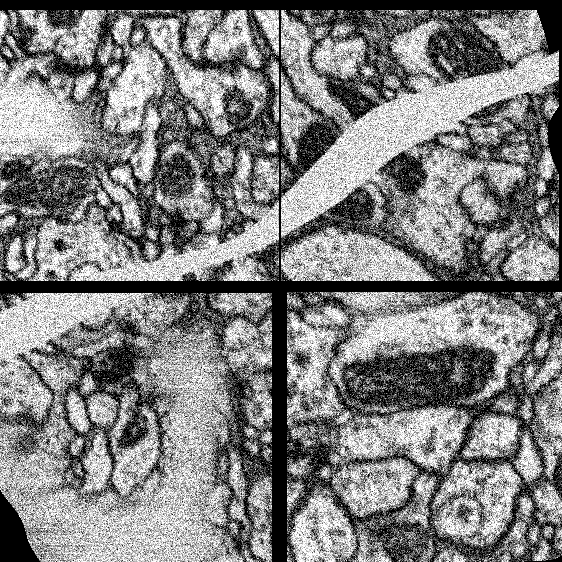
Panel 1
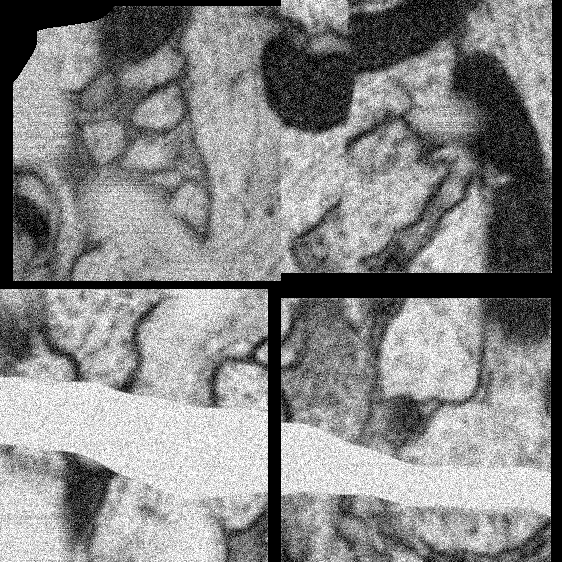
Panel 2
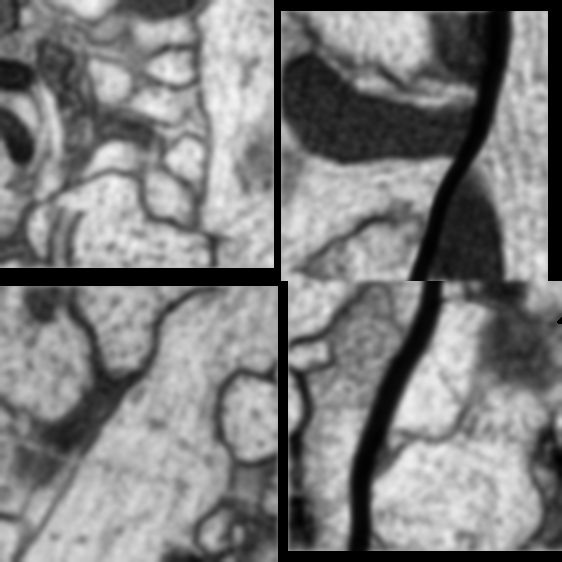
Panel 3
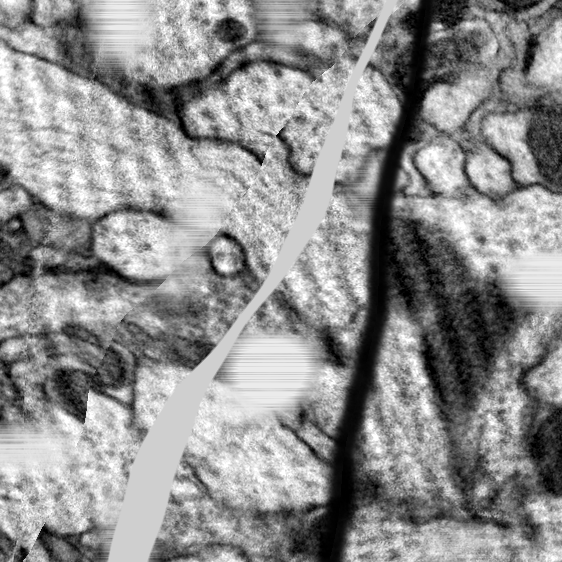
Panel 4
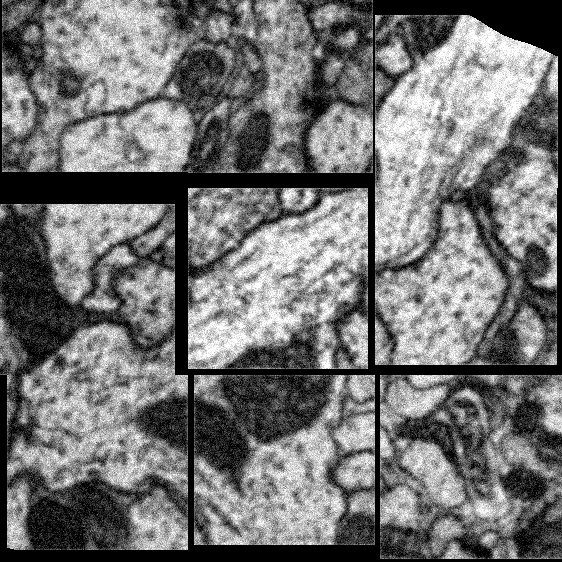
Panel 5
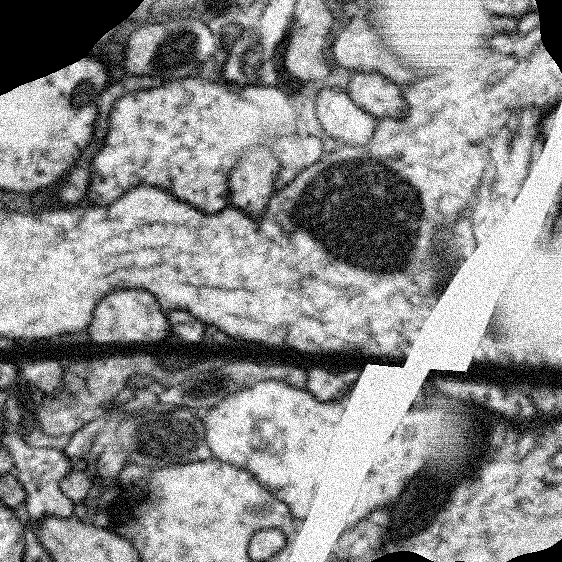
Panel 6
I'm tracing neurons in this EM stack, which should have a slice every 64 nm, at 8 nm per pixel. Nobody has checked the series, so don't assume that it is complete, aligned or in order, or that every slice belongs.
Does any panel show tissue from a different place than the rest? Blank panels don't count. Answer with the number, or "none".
1

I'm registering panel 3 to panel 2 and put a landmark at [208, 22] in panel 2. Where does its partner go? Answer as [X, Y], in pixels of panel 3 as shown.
[234, 5]

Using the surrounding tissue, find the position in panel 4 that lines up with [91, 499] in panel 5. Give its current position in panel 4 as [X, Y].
[546, 439]

